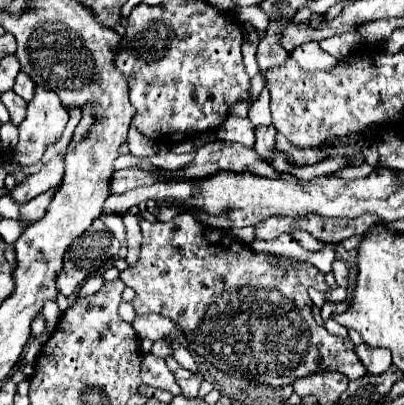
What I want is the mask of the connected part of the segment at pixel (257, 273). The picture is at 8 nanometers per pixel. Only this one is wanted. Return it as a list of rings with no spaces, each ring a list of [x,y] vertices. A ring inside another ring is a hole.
[[[183,213],[183,215],[177,215],[173,217],[171,221],[163,223],[163,221],[147,221],[143,219],[141,221],[141,231],[143,231],[143,245],[141,245],[141,253],[139,253],[139,261],[135,263],[135,267],[127,267],[125,271],[121,271],[121,281],[125,285],[129,285],[131,289],[135,289],[135,299],[133,299],[133,309],[137,315],[149,315],[149,313],[157,313],[157,315],[163,315],[167,319],[171,319],[183,333],[185,333],[185,339],[191,347],[191,351],[195,351],[203,361],[215,365],[217,369],[229,373],[229,375],[237,375],[237,377],[245,377],[253,383],[261,383],[261,385],[269,385],[269,387],[283,387],[287,383],[293,383],[295,379],[299,377],[305,377],[305,375],[313,375],[313,373],[321,373],[321,371],[339,371],[343,375],[347,375],[347,379],[361,379],[367,375],[367,369],[363,367],[363,363],[359,361],[359,357],[355,355],[353,351],[353,343],[349,337],[335,337],[331,335],[325,327],[319,327],[311,315],[311,307],[313,307],[313,301],[309,299],[309,293],[307,289],[309,287],[317,288],[320,291],[327,291],[329,289],[327,283],[325,283],[325,275],[319,273],[317,267],[313,267],[311,263],[297,263],[297,267],[281,267],[281,265],[273,265],[269,261],[269,253],[255,253],[251,247],[247,247],[245,243],[241,243],[239,239],[235,239],[231,235],[231,231],[223,231],[223,229],[213,229],[213,227],[205,227],[203,223],[199,223],[191,213]]]

